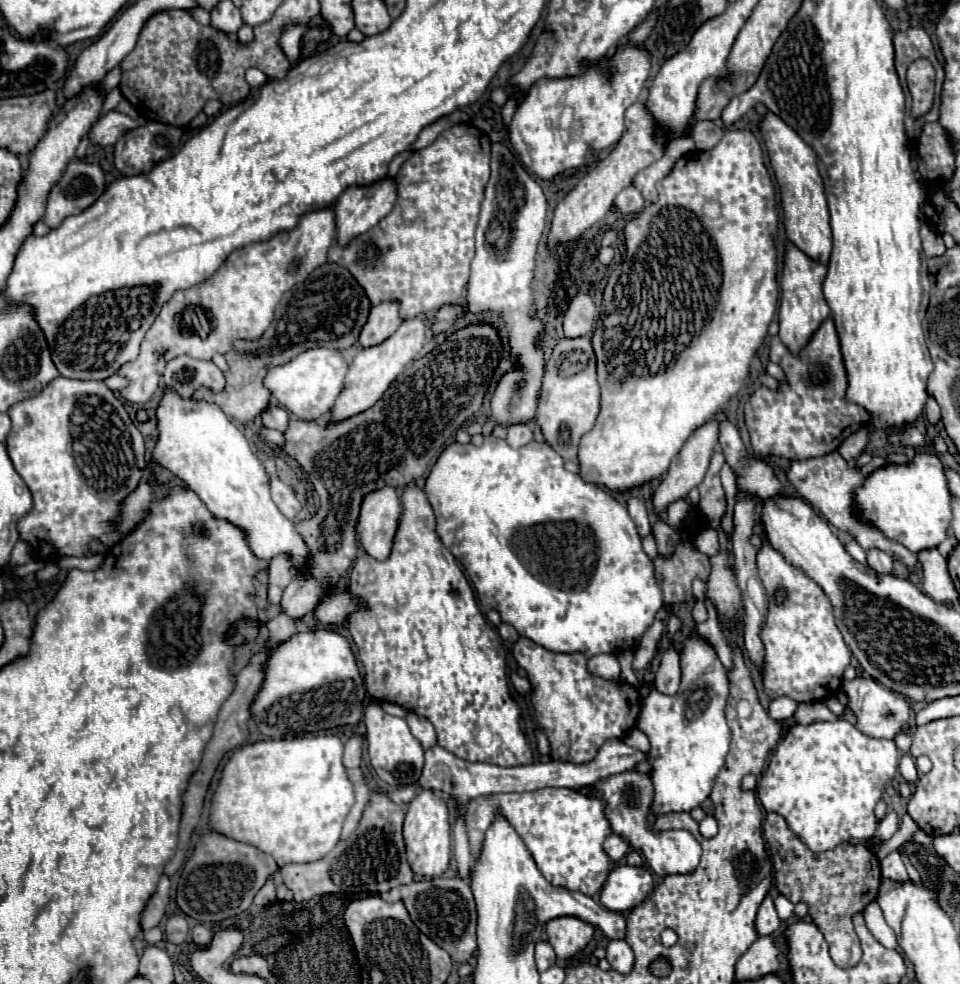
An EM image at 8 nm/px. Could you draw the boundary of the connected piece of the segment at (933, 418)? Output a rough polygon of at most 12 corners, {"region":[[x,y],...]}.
{"region":[[932,397],[924,412],[932,425],[940,421],[940,407]]}

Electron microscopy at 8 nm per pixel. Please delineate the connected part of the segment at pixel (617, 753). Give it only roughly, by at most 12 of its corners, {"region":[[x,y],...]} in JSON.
{"region":[[608,739],[582,765],[498,767],[426,749],[420,789],[462,805],[542,787],[582,789],[630,771],[648,755]]}

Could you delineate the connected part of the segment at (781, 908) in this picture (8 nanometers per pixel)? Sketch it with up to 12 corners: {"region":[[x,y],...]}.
{"region":[[784,895],[774,901],[782,921],[794,915],[794,903]]}

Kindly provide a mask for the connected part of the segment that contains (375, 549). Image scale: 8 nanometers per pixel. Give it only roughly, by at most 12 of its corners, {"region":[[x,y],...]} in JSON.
{"region":[[392,487],[362,501],[358,539],[388,559],[402,503]]}

